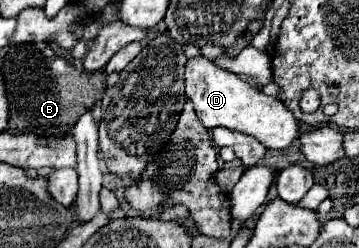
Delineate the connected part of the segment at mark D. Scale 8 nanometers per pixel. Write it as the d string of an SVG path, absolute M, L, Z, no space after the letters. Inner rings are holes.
M190 58L186 64L186 96L194 102L196 114L206 128L224 126L234 132L250 134L266 148L284 150L300 134L300 124L294 114L276 98L264 96L258 88L248 86L240 76L218 68L208 58Z

